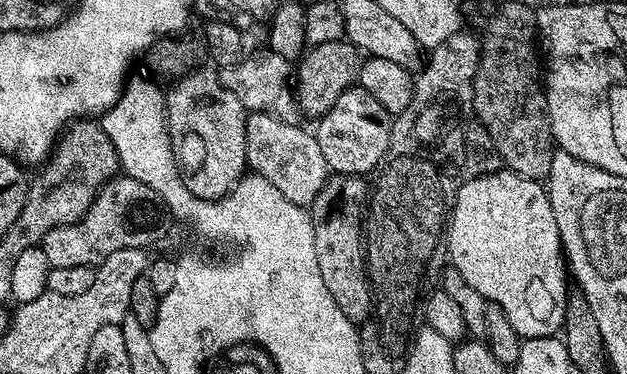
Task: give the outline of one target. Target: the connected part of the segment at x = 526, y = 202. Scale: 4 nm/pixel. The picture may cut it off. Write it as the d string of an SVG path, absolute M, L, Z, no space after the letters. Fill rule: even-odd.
M501 170L489 176L474 176L465 179L460 187L456 189L456 200L453 202L446 225L446 252L452 259L451 267L462 277L467 284L482 296L488 304L496 304L503 310L510 326L524 340L530 338L542 338L543 336L556 336L564 328L564 307L568 305L570 295L570 276L566 271L566 261L560 246L560 235L558 224L554 222L554 210L548 201L548 194L545 185L538 180L527 180L507 170Z

